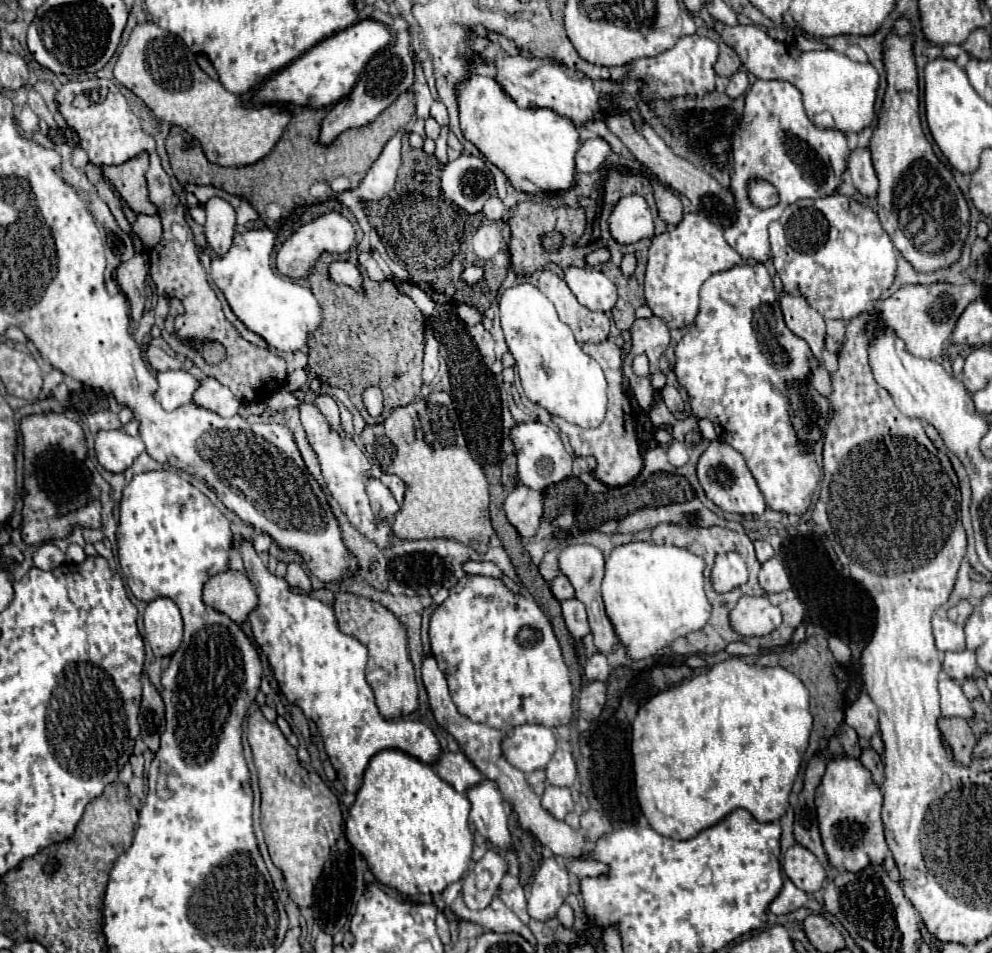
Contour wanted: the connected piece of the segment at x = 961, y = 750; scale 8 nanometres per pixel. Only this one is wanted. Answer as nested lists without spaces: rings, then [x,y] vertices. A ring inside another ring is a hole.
[[[944,717],[938,721],[938,727],[944,735],[944,741],[952,749],[954,759],[960,765],[970,765],[972,763],[972,749],[976,745],[976,737],[974,737],[970,723],[962,717]]]

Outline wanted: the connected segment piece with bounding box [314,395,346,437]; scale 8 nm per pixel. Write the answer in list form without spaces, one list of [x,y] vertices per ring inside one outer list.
[[[316,395],[316,397],[314,397],[314,405],[316,405],[318,411],[326,417],[326,421],[330,423],[330,427],[332,427],[334,431],[338,431],[338,435],[346,437],[346,431],[344,431],[344,427],[342,427],[342,423],[340,423],[340,411],[338,411],[336,401],[334,401],[330,395]]]

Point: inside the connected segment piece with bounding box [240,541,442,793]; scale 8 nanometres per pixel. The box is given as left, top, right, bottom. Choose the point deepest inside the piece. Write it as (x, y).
(321, 669)

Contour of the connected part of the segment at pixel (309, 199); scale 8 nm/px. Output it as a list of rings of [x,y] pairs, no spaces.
[[[406,91],[390,107],[386,107],[386,111],[382,111],[374,123],[368,123],[366,127],[356,127],[356,129],[344,131],[330,145],[322,145],[318,139],[320,121],[324,119],[326,109],[310,109],[310,107],[290,105],[290,111],[292,111],[292,121],[290,121],[288,129],[284,131],[282,139],[270,151],[270,155],[266,155],[258,163],[246,165],[246,167],[218,167],[218,165],[206,161],[200,143],[194,137],[190,141],[184,129],[172,127],[170,135],[166,139],[166,151],[168,151],[170,165],[172,165],[176,179],[180,181],[180,185],[186,185],[186,183],[214,185],[232,195],[244,197],[248,203],[252,203],[252,207],[260,213],[262,219],[266,219],[266,207],[270,203],[276,203],[286,215],[288,211],[292,211],[296,207],[296,203],[300,203],[300,205],[316,203],[316,197],[310,195],[310,187],[316,181],[324,181],[326,185],[330,185],[332,179],[346,177],[346,179],[350,179],[352,187],[358,187],[360,181],[364,179],[366,171],[378,159],[386,141],[392,135],[396,135],[396,131],[400,131],[402,127],[408,125],[412,113],[416,111],[416,103],[414,103],[414,93]]]

